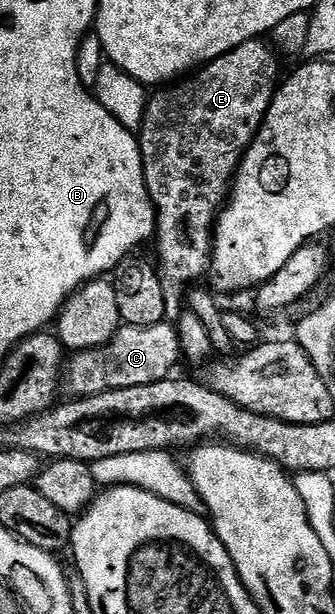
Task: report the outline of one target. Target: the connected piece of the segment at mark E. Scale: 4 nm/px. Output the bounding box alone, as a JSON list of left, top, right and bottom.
[137,39,281,313]

